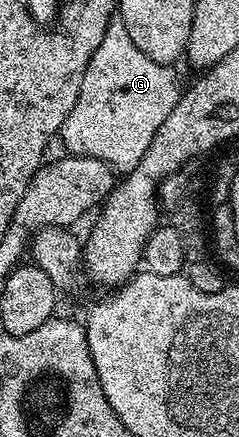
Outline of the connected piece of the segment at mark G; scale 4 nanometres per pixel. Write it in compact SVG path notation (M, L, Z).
M113 19L106 27L106 35L102 35L102 43L98 43L98 51L94 51L94 55L86 67L86 75L82 75L82 87L78 91L78 103L74 103L74 111L70 111L70 115L66 115L64 125L60 128L58 137L59 140L64 140L64 145L68 148L65 150L74 157L98 159L109 165L113 171L120 175L129 173L134 167L138 167L142 155L146 155L146 147L150 147L150 139L154 139L158 127L162 127L166 115L170 115L170 111L174 111L174 107L180 98L182 84L180 85L179 79L176 78L176 71L173 66L154 63L154 59L150 59L150 55L142 55L142 51L138 51L138 46L134 44L134 39L130 39L130 31L126 31L126 27L119 19Z

